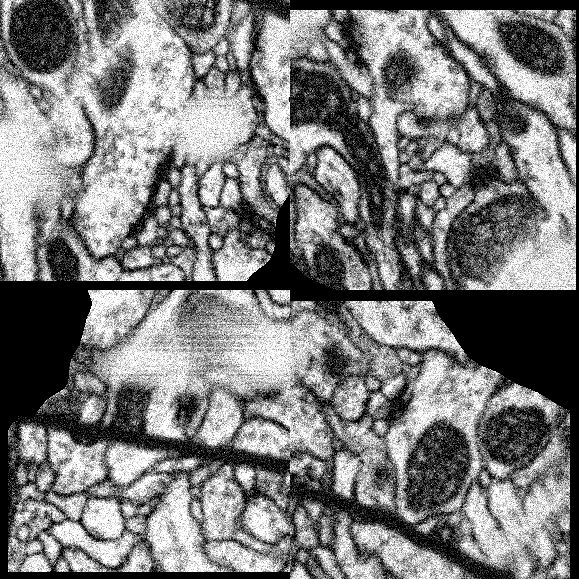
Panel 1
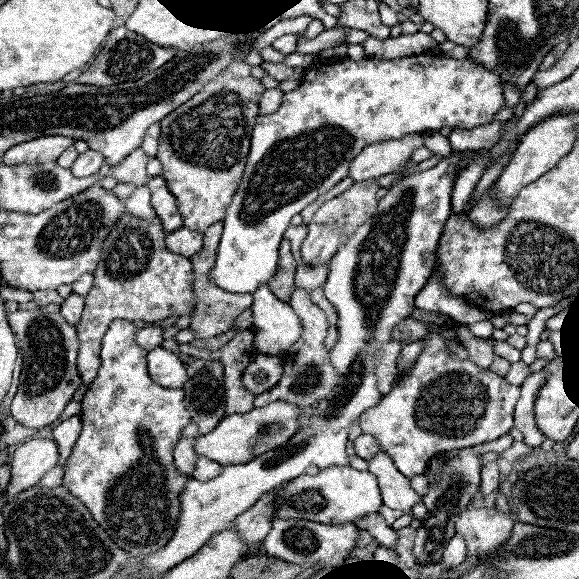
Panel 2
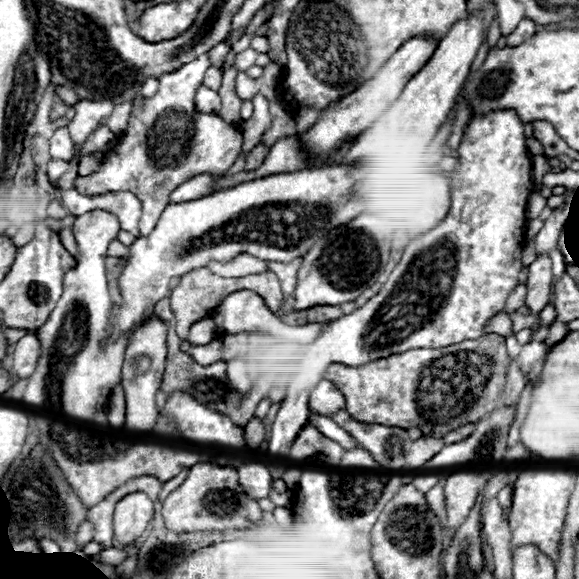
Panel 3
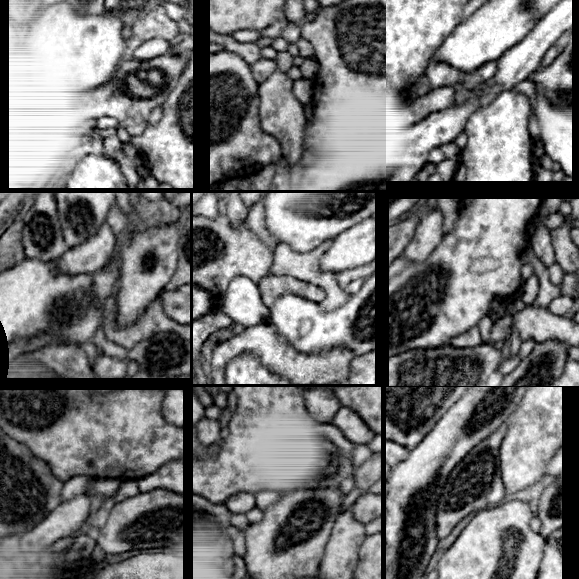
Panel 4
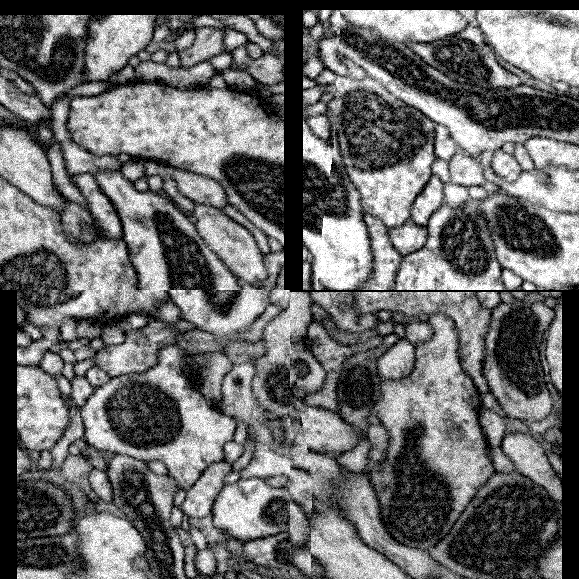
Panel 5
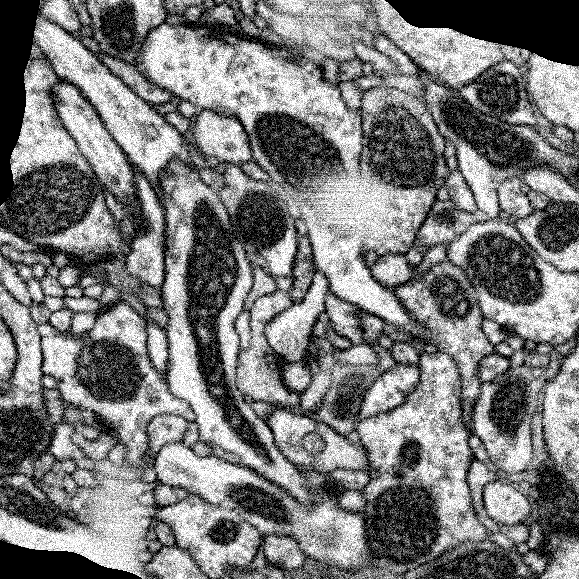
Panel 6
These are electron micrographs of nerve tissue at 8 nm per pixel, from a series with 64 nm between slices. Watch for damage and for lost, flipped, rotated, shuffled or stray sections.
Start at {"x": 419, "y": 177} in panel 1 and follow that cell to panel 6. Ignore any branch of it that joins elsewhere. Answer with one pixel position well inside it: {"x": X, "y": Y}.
{"x": 41, "y": 314}

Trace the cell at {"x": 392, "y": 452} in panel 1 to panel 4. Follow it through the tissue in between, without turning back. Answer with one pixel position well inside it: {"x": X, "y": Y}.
{"x": 288, "y": 543}

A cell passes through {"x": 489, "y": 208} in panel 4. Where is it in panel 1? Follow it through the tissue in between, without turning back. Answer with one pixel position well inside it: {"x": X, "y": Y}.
{"x": 133, "y": 74}

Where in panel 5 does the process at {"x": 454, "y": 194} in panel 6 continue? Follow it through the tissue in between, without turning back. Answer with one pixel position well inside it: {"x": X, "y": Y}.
{"x": 466, "y": 173}

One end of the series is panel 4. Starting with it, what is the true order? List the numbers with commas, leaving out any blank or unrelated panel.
4, 5, 2, 6, 3, 1

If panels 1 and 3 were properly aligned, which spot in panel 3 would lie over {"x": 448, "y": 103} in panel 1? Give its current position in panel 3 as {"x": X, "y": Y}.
{"x": 226, "y": 137}

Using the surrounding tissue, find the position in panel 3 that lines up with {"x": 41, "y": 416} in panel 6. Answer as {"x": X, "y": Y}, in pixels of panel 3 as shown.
{"x": 113, "y": 79}

